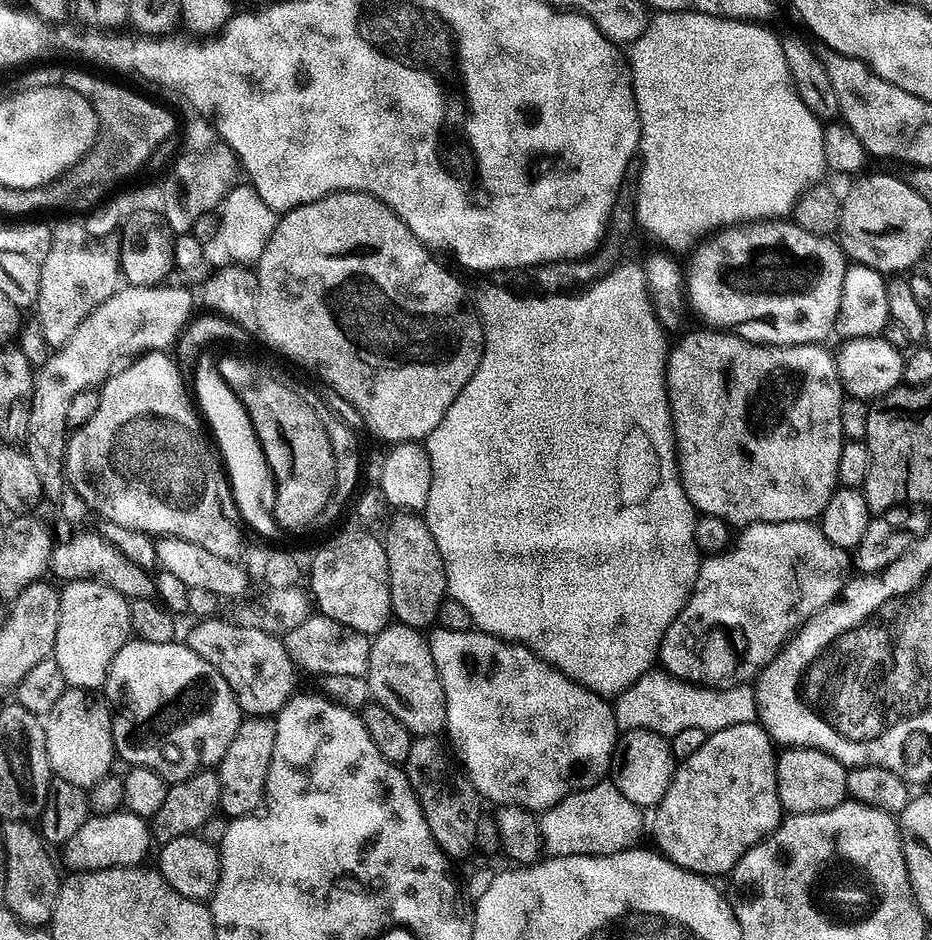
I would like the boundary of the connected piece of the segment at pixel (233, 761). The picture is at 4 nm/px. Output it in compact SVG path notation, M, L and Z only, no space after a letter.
M244 718L240 721L240 733L230 742L230 750L220 760L218 775L220 777L219 811L225 817L251 816L264 803L266 780L274 754L276 726L268 718Z

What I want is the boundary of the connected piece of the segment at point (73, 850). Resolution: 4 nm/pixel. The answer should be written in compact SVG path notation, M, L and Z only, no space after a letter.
M121 810L105 816L89 815L87 822L64 843L64 860L69 869L93 872L99 868L131 868L145 863L148 847L154 844L154 833L149 821L143 816Z

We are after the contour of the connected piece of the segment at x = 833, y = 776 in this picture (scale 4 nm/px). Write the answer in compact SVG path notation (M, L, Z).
M785 747L776 757L776 792L789 813L821 812L844 803L849 769L817 748Z

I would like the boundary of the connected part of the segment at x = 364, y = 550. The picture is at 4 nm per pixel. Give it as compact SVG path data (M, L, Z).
M360 534L341 548L328 548L312 564L310 596L319 615L334 618L343 628L375 634L387 628L392 616L390 574L383 543L372 534Z

